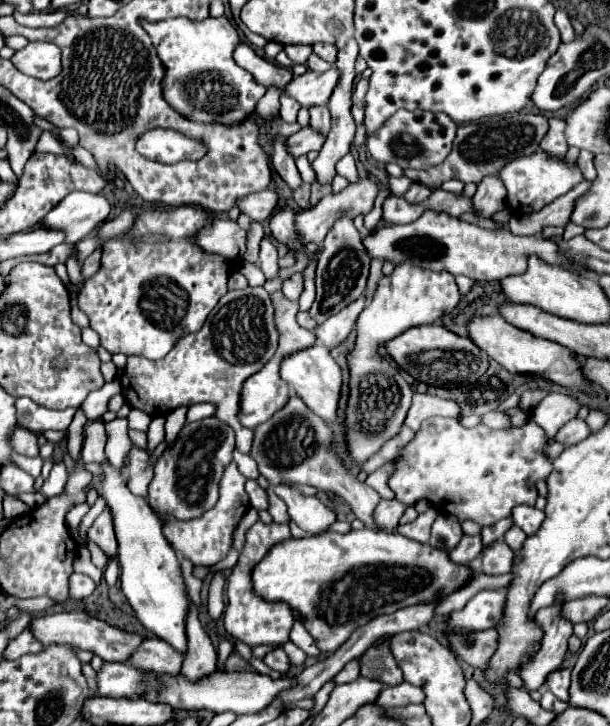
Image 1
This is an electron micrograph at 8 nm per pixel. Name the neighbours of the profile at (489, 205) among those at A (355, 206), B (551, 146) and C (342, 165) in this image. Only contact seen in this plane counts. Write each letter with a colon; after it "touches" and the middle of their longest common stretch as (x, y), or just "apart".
A: apart
B: apart
C: apart

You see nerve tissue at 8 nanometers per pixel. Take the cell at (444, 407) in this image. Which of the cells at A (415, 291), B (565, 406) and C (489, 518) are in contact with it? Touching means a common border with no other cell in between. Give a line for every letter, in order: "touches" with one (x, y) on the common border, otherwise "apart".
A: touches (409, 407)
B: apart
C: touches (435, 418)

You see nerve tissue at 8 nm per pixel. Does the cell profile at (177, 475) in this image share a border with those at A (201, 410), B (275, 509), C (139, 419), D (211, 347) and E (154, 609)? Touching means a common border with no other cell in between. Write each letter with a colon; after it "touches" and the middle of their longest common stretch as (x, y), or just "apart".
A: touches (199, 419)
B: apart
C: apart
D: touches (229, 427)
E: touches (153, 510)

